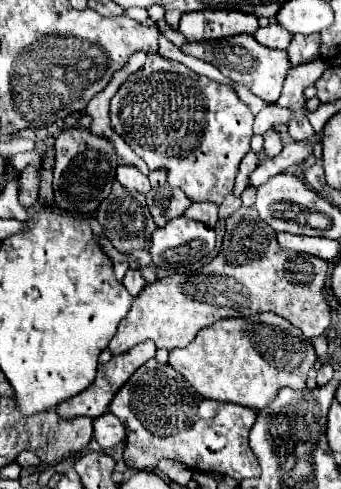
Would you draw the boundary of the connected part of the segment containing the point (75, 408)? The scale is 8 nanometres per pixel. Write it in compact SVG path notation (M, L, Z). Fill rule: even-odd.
M148 340L148 342L136 344L132 350L124 352L124 354L120 354L120 356L112 356L112 360L110 360L108 364L98 364L96 380L90 384L90 388L86 388L84 392L80 392L80 394L76 394L76 396L64 400L62 404L58 404L58 406L56 406L56 414L58 414L60 418L64 418L64 420L70 420L70 418L76 418L76 416L88 416L88 418L94 420L94 418L102 416L102 414L108 410L108 406L110 406L114 394L124 386L124 382L134 374L134 370L140 368L140 366L142 366L144 362L148 362L150 358L154 358L154 354L156 354L156 346Z

